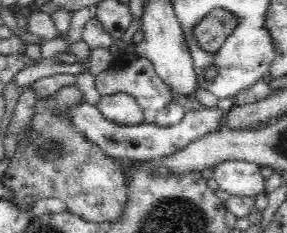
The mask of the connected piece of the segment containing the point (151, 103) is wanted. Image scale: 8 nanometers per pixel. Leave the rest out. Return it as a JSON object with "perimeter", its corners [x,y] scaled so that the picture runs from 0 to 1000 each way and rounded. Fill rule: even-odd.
{"perimeter":[[[488,245],[456,270],[443,270],[425,249],[401,249],[394,279],[411,292],[404,309],[380,305],[380,288],[348,318],[321,330],[348,412],[394,408],[415,395],[436,395],[463,412],[498,476],[502,528],[540,532],[540,502],[551,494],[551,481],[561,481],[578,451],[599,442],[603,421],[592,378],[551,326],[533,275],[512,249]]]}

